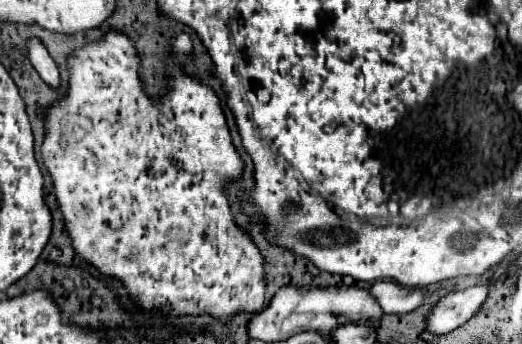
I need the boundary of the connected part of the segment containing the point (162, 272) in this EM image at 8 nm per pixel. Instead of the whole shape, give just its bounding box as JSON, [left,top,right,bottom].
[41,30,265,318]

